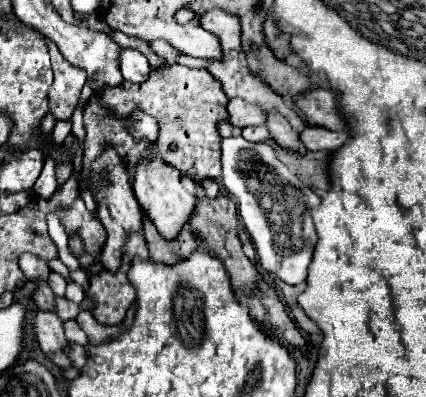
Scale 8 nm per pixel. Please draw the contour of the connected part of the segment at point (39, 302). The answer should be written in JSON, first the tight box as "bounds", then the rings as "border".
{"bounds":[34,280,56,312],"border":[[[34,280],[38,284],[36,292],[34,292],[34,302],[40,310],[52,310],[56,312],[56,296],[54,292],[48,288],[46,282],[40,282],[40,280]]]}

